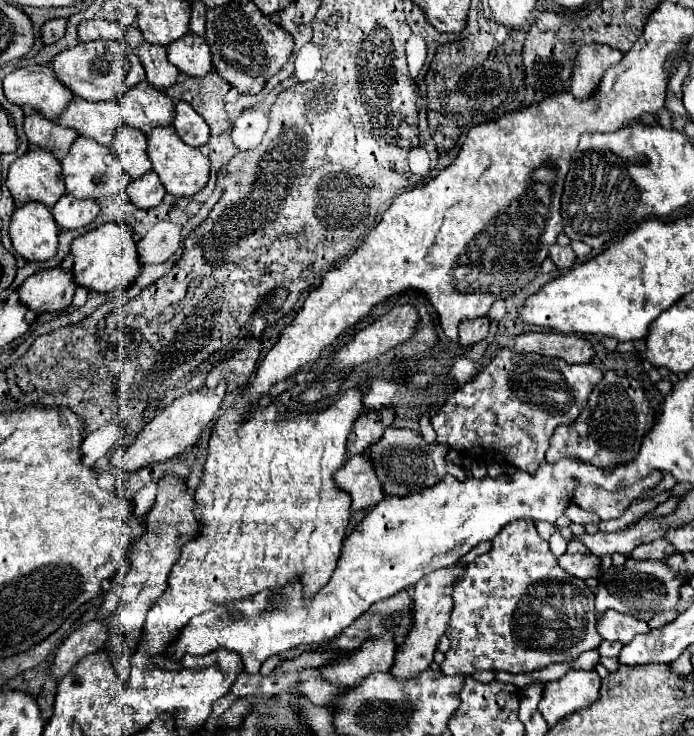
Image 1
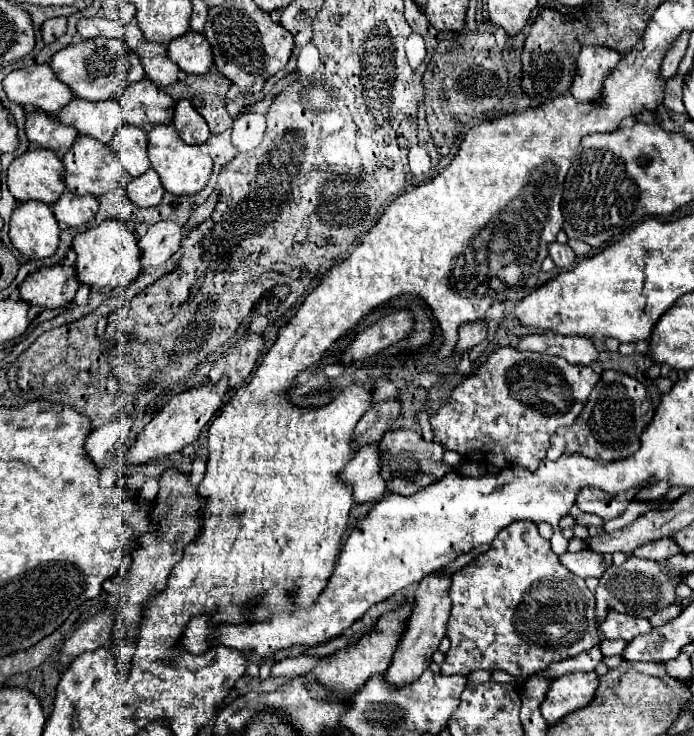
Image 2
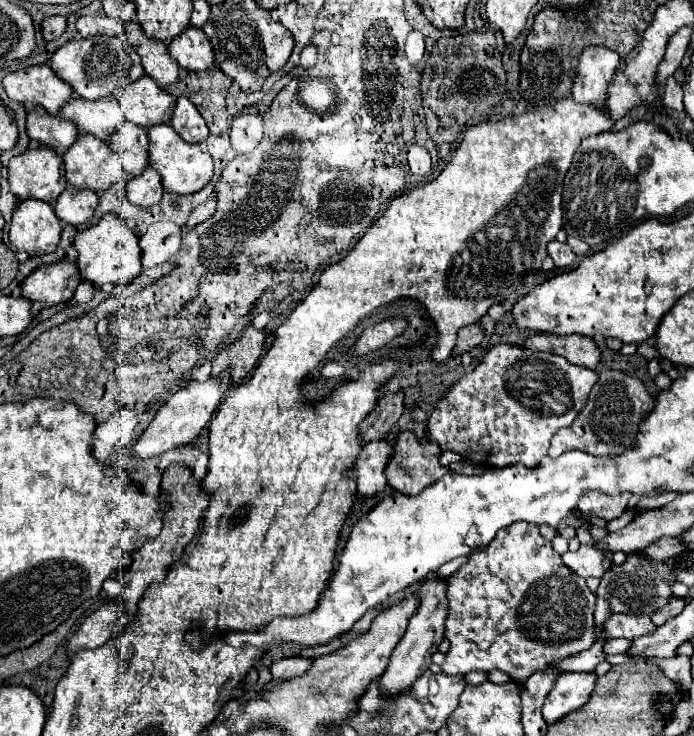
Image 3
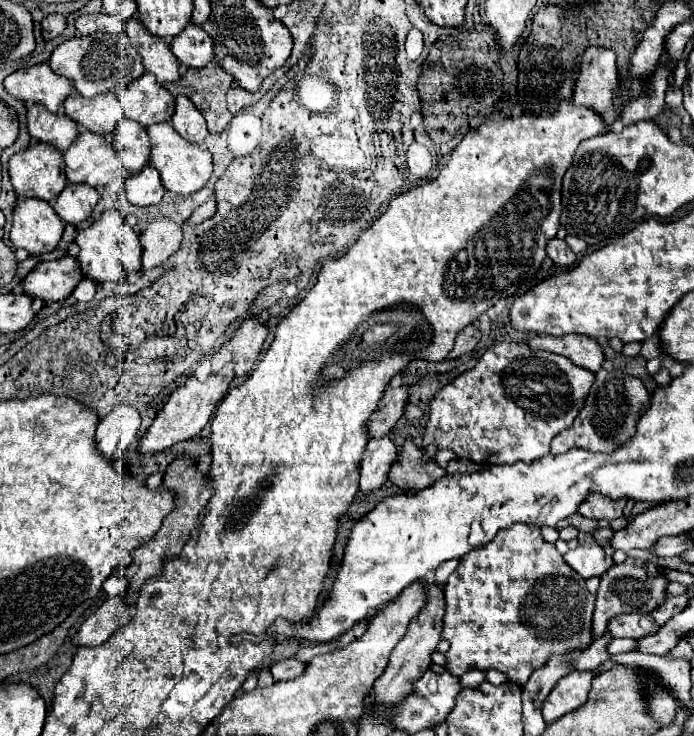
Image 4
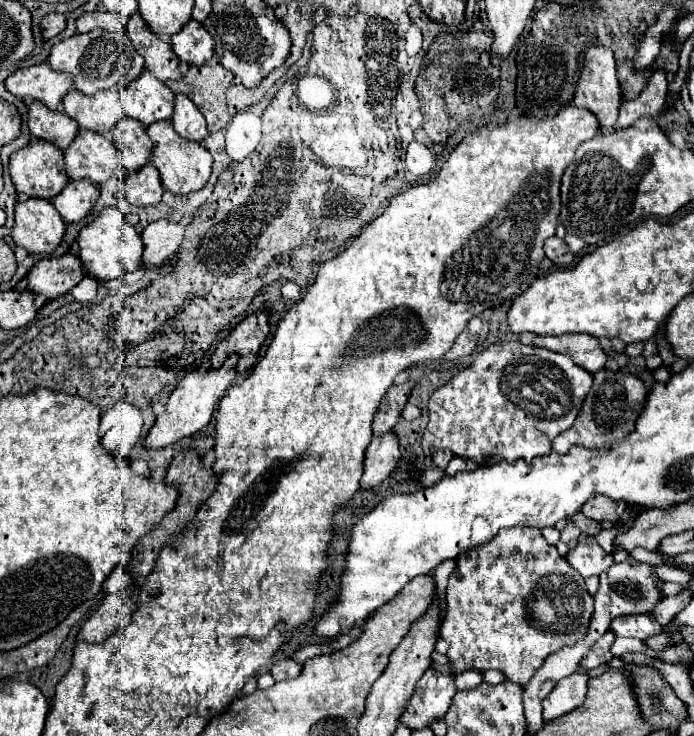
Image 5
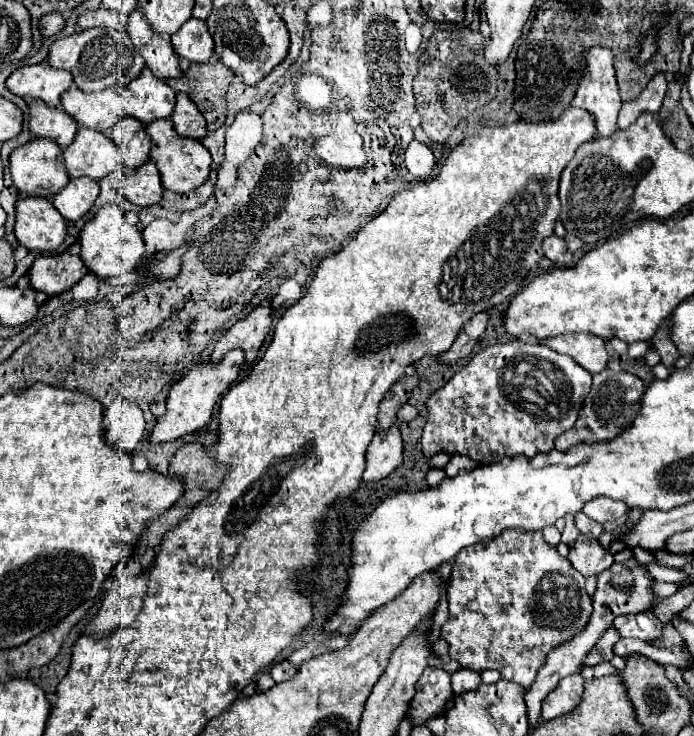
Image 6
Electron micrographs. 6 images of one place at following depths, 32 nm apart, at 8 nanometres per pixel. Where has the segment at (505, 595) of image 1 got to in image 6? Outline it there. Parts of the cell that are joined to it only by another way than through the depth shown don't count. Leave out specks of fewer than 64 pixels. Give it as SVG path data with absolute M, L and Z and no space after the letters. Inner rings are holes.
M518 528L503 530L502 534L496 536L496 540L484 542L484 544L472 544L464 550L460 550L460 554L456 556L452 574L450 574L450 584L448 584L448 604L450 604L450 618L448 622L442 626L442 638L450 644L450 656L454 660L458 660L462 664L462 668L470 668L474 672L484 672L484 670L498 670L502 674L504 680L522 684L524 688L530 688L536 680L538 670L544 666L546 662L546 654L562 644L564 640L570 640L576 632L580 632L580 628L584 626L584 622L588 622L588 616L592 612L592 600L584 590L584 576L580 576L580 572L576 572L576 568L568 562L568 558L562 558L556 550L556 546L550 546L544 542L542 532L522 532ZM560 612L560 620L544 620L548 614L556 614Z

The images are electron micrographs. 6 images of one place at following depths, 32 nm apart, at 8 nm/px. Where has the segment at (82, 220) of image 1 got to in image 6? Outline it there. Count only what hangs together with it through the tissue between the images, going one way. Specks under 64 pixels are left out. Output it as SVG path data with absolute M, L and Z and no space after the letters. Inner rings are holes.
M80 176L80 178L72 178L68 186L62 188L52 198L52 202L66 220L74 222L74 220L80 220L92 208L98 192L100 192L100 186L96 180L88 176Z

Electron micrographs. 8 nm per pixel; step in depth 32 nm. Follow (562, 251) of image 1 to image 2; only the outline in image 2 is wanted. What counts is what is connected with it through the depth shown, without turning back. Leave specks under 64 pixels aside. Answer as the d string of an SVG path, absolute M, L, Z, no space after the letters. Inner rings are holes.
M552 242L548 246L550 258L554 260L554 264L558 268L572 268L576 262L576 254L572 252L572 248L568 244L560 244L560 242Z

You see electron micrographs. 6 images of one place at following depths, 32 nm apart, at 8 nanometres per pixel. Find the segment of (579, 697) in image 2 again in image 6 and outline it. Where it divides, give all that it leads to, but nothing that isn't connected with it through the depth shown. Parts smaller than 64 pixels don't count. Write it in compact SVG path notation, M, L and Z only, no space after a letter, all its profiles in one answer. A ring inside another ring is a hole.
M580 674L560 680L560 684L542 700L542 720L552 720L572 712L580 704L582 692L584 692L584 680Z

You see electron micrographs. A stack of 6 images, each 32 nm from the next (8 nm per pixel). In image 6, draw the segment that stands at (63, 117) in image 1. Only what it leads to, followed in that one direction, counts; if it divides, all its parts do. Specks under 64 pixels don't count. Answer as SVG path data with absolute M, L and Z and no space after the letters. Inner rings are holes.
M72 86L62 94L60 104L64 112L68 112L72 118L78 120L78 124L94 128L104 134L112 130L112 124L116 124L116 120L126 116L124 100L120 98L116 88L84 92Z

